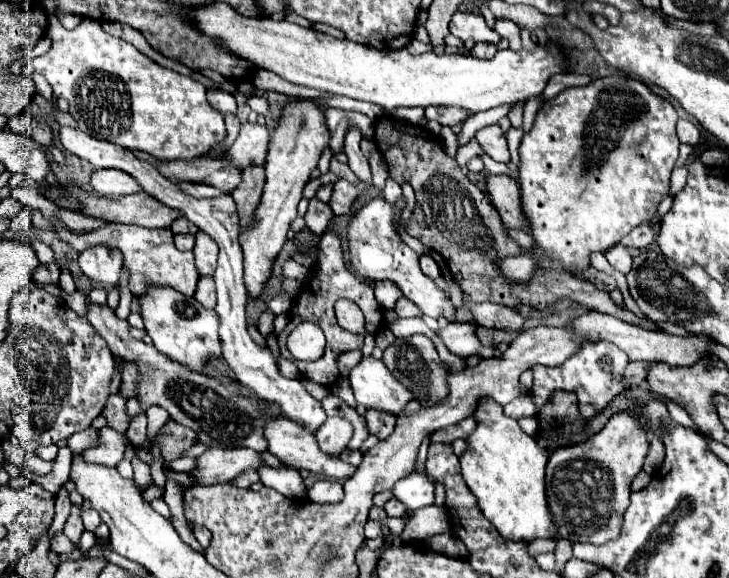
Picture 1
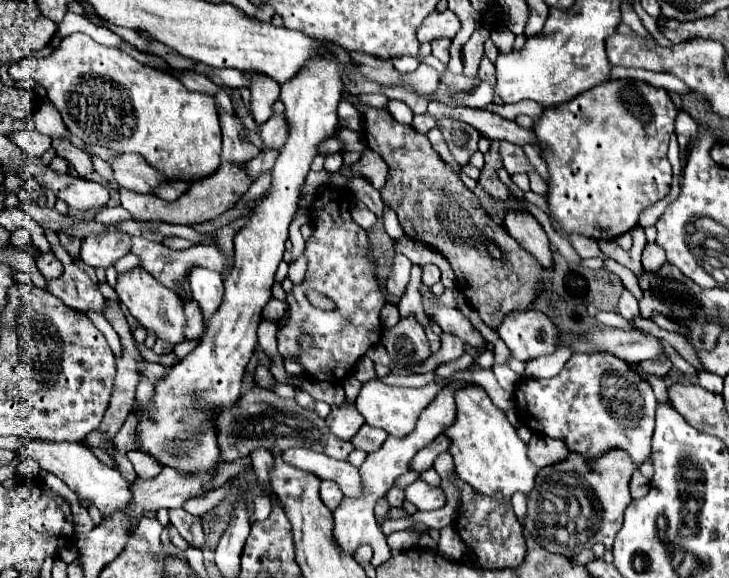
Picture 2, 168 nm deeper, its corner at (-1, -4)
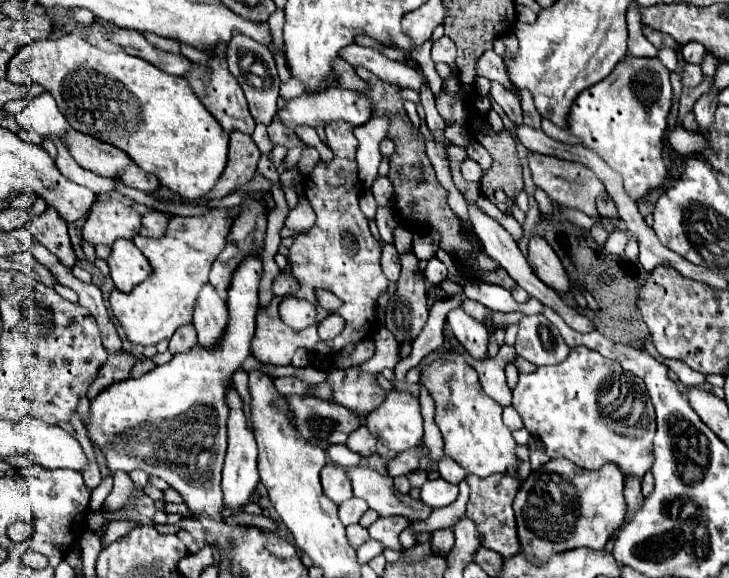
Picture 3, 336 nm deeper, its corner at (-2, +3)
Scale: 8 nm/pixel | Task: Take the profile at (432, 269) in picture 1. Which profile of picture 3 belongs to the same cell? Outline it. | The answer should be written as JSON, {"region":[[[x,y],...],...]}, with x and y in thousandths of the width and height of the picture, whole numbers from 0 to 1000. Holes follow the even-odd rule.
{"region":[[[601,446],[587,450],[587,460],[584,460],[582,474],[584,474],[584,484],[587,484],[590,491],[598,491],[598,495],[601,495],[606,484],[615,481],[615,467],[612,467],[612,460],[609,460]]]}

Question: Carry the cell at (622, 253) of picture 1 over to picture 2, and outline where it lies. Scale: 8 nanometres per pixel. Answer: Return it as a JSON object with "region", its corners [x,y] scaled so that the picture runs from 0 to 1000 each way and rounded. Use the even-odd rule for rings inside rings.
{"region":[[[855,497],[855,503],[852,503],[852,514],[849,514],[849,528],[846,528],[846,535],[849,535],[849,542],[852,542],[855,548],[860,548],[860,552],[877,545],[874,517],[868,514],[868,507],[866,507],[860,497]]]}

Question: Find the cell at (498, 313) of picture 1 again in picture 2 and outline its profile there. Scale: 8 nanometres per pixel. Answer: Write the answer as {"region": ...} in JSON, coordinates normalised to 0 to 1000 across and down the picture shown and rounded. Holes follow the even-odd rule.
{"region":[[[701,538],[682,566],[684,583],[712,625],[756,614],[764,597],[764,573],[742,538]]]}

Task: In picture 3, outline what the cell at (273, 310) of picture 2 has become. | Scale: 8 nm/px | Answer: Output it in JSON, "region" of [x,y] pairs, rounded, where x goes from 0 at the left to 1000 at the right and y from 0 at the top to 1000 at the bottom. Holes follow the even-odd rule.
{"region":[[[384,467],[384,474],[379,478],[376,484],[376,512],[395,512],[395,509],[406,509],[409,505],[409,484],[392,471],[392,467]]]}

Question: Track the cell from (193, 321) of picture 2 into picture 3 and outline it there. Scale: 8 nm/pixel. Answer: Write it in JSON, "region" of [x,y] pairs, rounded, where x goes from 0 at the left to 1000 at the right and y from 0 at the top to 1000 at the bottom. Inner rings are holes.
{"region":[[[250,564],[247,571],[241,571],[241,578],[233,585],[233,609],[236,612],[247,612],[247,609],[258,609],[269,599],[269,574],[266,564]]]}

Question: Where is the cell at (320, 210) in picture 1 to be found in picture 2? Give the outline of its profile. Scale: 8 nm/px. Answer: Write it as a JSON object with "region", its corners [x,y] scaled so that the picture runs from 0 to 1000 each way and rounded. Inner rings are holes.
{"region":[[[414,439],[403,455],[398,457],[395,478],[403,491],[412,491],[417,484],[421,467],[421,450]]]}

